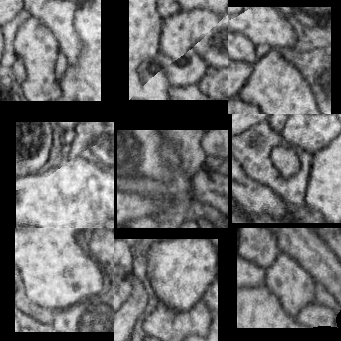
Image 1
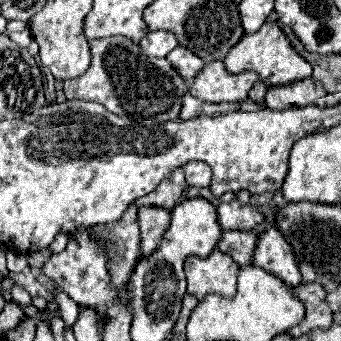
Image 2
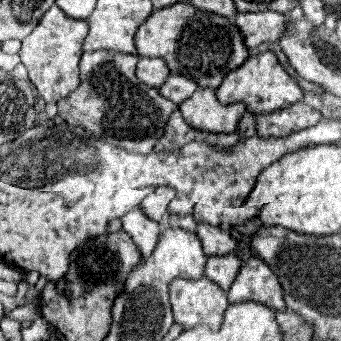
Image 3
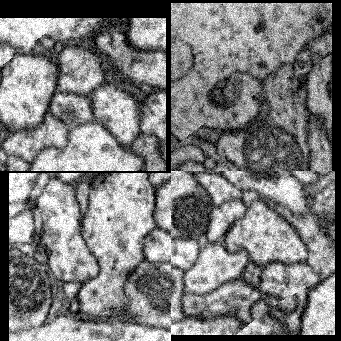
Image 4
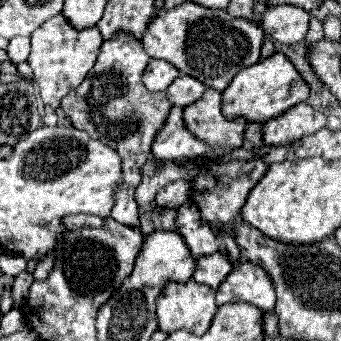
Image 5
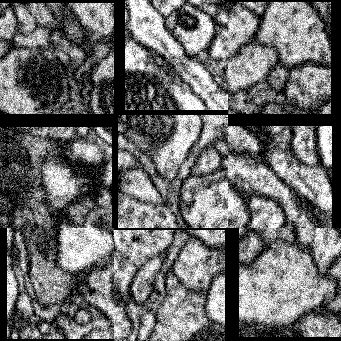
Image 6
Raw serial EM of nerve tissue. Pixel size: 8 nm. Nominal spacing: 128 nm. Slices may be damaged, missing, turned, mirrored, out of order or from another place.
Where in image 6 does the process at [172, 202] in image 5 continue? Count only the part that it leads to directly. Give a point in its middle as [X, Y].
[210, 161]

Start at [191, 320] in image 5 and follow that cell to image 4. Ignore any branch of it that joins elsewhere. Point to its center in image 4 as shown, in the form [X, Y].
[27, 144]

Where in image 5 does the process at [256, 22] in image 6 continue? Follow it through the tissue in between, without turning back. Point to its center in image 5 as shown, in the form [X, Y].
[284, 24]

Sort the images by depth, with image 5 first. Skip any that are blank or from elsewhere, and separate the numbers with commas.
5, 3, 2, 4, 1, 6

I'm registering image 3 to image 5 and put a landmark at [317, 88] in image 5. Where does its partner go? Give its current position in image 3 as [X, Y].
[306, 88]

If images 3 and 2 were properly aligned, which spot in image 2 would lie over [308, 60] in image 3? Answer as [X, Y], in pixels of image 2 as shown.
[314, 37]

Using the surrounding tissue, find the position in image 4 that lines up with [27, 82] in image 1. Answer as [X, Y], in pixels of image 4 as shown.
[57, 256]

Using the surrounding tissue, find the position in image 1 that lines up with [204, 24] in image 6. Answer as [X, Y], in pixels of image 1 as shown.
[197, 58]

